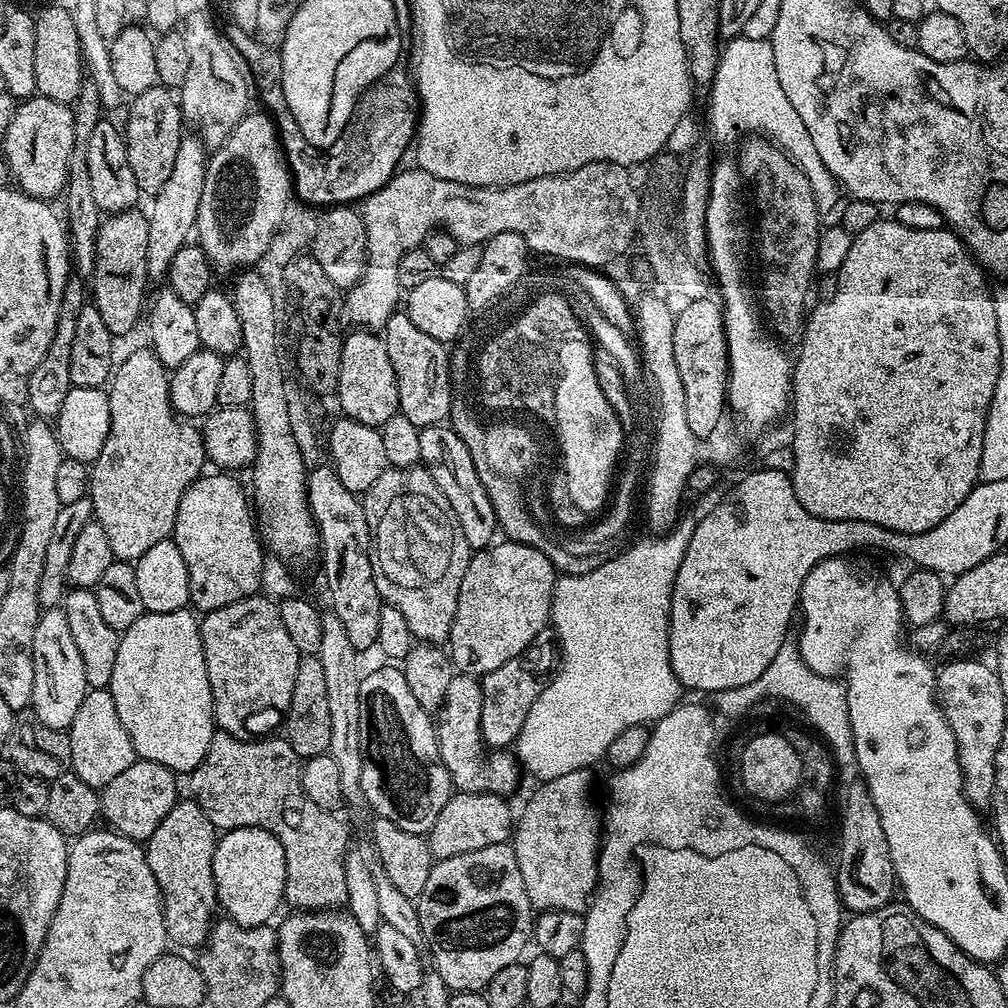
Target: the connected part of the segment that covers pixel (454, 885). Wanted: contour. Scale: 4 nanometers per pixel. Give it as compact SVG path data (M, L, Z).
M511 843L486 846L482 850L474 850L466 854L458 854L454 858L435 861L430 870L430 878L426 878L426 886L422 889L420 897L415 901L415 906L418 920L421 922L421 932L424 935L423 943L426 947L428 946L428 952L432 955L433 962L436 963L434 972L441 976L445 985L452 992L483 992L486 985L490 982L490 978L494 978L494 974L498 974L498 970L517 963L523 957L520 955L523 954L524 947L530 944L534 936L534 909L530 898L527 897L526 885L522 880L518 858L515 857L515 850Z

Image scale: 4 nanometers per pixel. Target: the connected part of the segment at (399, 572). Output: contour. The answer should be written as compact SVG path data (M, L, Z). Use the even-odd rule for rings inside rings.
M390 466L382 474L382 478L378 478L378 482L374 482L374 486L363 493L362 503L370 533L372 573L381 601L402 610L417 641L447 641L451 637L452 623L458 610L458 590L474 552L468 547L462 526L458 526L458 514L454 514L450 502L446 502L446 494L438 490L434 478L430 478L430 474L422 466Z

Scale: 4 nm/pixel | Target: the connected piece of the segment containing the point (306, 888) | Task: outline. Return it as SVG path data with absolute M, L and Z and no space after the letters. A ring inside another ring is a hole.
M216 730L206 750L206 758L190 773L196 804L210 818L218 830L230 828L261 828L282 842L286 854L286 874L284 900L292 903L296 910L305 913L340 910L347 905L346 872L350 857L348 832L344 824L331 812L323 812L314 802L306 798L302 790L300 770L302 758L292 749L287 738L280 740L240 740L239 735Z

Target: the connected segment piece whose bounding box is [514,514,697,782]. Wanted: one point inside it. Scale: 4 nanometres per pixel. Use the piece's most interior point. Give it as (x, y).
(611, 624)

